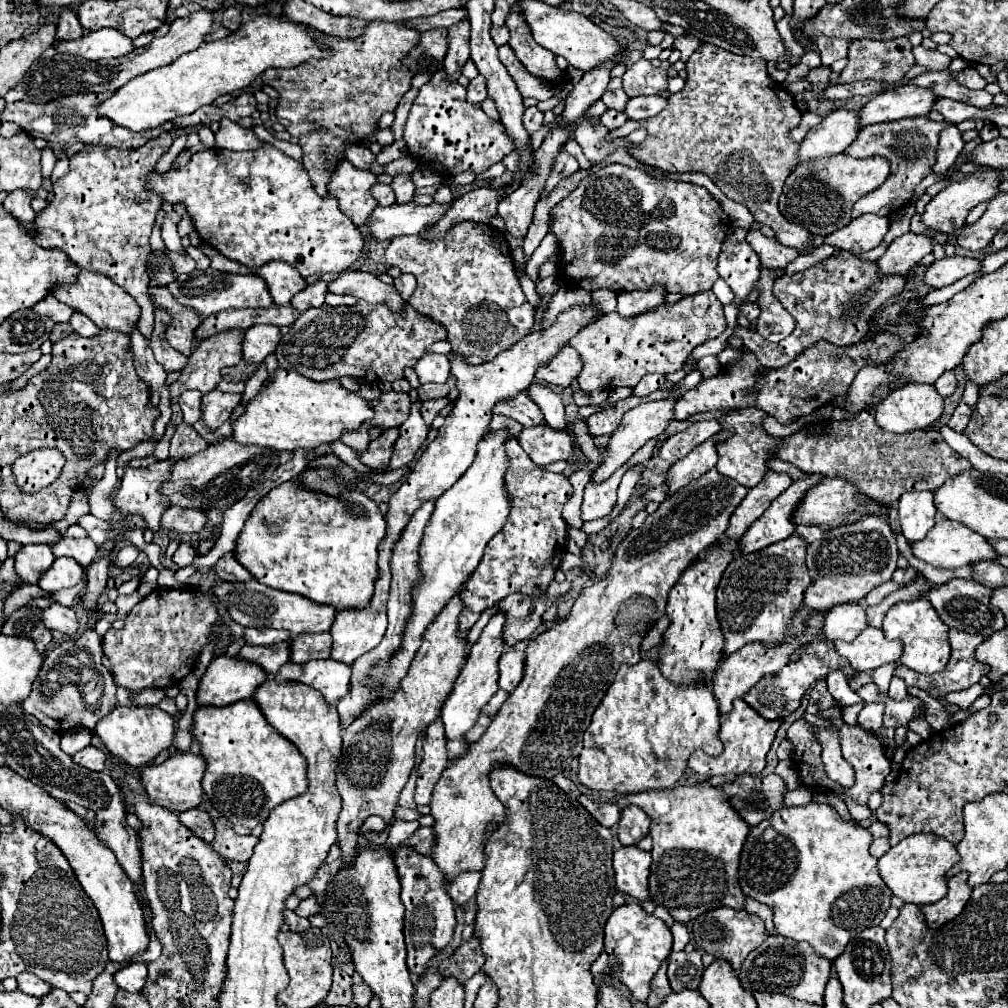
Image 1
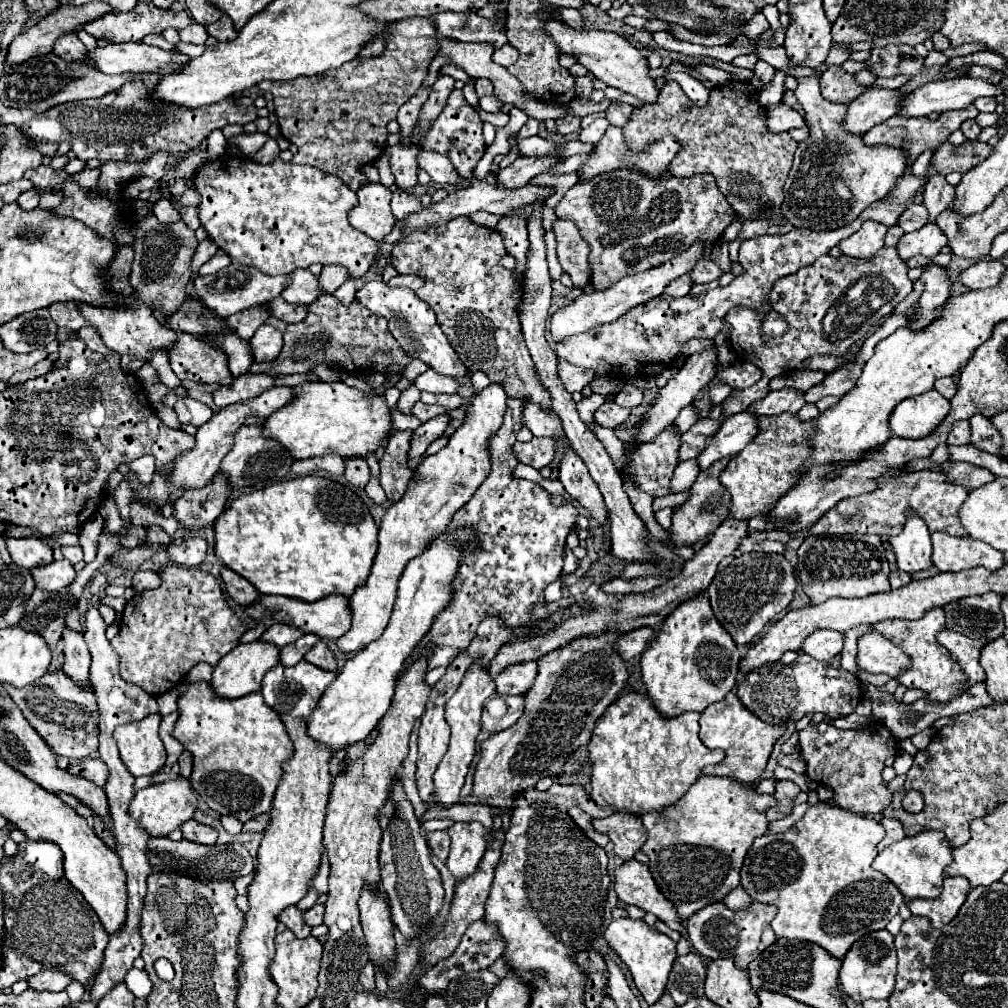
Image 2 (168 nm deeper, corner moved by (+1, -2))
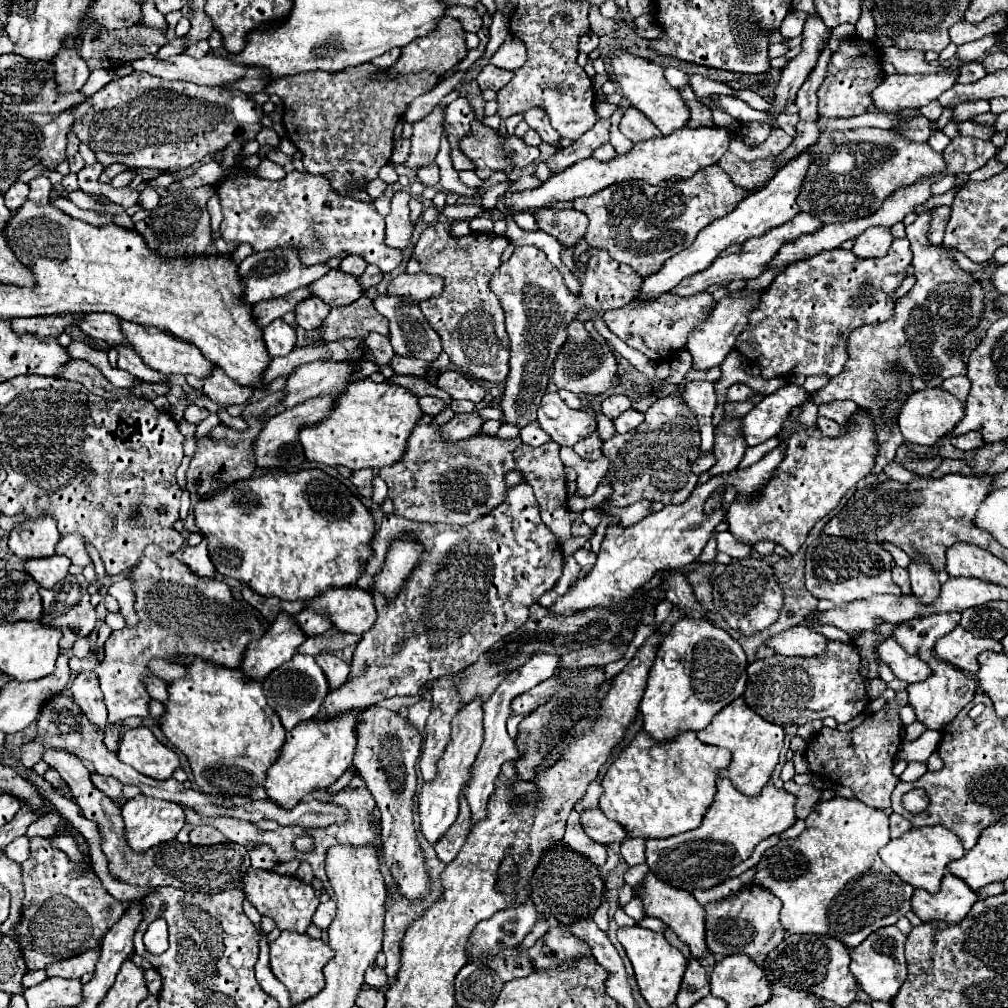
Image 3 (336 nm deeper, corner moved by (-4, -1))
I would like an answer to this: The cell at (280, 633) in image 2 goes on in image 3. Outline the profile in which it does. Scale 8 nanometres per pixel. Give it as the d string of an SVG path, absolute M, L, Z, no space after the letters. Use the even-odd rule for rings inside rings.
M306 607L300 615L296 615L296 621L306 635L322 635L332 627L326 615L318 615L318 611L310 611L310 607Z

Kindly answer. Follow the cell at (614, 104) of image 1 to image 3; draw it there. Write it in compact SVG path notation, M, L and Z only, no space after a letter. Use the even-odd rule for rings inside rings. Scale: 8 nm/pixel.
M628 107L628 111L624 113L622 121L620 121L620 131L632 141L632 143L640 143L652 137L660 137L658 127L654 127L650 123L650 119L646 115L642 115L638 109Z

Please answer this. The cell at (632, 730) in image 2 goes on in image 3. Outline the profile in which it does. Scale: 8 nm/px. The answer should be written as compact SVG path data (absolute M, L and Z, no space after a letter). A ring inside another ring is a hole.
M640 731L602 777L604 793L600 797L600 807L608 819L614 819L624 827L630 839L666 839L692 831L700 827L708 805L714 801L718 773L730 765L730 759L730 751L700 743L692 731L686 731L668 743L656 743L646 735L646 731Z

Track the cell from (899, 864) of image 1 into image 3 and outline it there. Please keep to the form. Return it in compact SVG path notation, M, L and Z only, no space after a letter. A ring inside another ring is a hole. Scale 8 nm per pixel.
M942 825L934 827L920 827L920 829L910 829L902 837L892 839L886 847L880 849L882 861L900 875L906 883L910 883L914 889L924 889L928 893L938 893L940 891L940 881L946 875L946 865L954 859L960 859L964 853L962 841L948 831Z

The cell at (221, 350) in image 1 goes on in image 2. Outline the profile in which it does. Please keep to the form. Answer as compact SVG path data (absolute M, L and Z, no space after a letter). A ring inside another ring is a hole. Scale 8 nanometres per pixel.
M257 306L257 308L247 308L245 312L237 312L233 316L229 316L229 320L223 320L225 326L235 332L241 340L249 340L255 330L269 318L269 312L265 306Z

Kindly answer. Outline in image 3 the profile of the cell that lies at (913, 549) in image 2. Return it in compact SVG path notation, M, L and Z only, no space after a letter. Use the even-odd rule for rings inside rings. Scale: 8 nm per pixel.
M912 561L908 571L910 571L910 581L912 581L912 593L918 599L922 599L922 603L934 603L940 591L940 583L934 569L928 563Z

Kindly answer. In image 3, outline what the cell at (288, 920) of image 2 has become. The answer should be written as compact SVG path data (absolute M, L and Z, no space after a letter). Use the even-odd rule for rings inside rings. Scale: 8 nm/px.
M250 867L244 875L244 883L240 887L246 895L246 899L256 907L256 911L264 917L270 917L280 931L296 931L306 933L308 925L312 923L312 915L318 907L318 897L314 895L314 889L310 883L300 881L294 875L278 875L276 871L264 871Z

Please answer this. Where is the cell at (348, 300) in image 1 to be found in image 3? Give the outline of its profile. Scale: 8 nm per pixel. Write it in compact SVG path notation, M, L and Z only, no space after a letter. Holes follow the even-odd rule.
M368 265L368 267L366 267L366 271L364 271L364 273L362 273L362 277L360 277L360 283L362 283L362 287L364 287L364 289L370 289L370 287L378 285L378 283L382 281L382 277L384 277L384 273L380 271L380 267Z

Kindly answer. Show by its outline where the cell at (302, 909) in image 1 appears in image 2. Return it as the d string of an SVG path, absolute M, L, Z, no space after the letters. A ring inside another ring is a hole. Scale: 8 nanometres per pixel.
M315 904L313 908L303 912L303 920L309 926L319 926L323 922L323 904Z

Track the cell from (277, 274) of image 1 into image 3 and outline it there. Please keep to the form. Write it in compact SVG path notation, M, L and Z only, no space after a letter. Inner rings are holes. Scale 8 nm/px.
M340 269L328 271L324 277L314 281L310 289L316 297L320 297L324 303L332 307L354 303L364 293L362 285L358 285L358 277L346 275Z

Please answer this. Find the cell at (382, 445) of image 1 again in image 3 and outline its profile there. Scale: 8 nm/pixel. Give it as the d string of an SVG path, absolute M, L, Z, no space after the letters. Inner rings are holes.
M420 423L408 439L402 461L380 469L380 477L388 483L388 497L394 501L396 515L412 521L466 525L488 515L502 503L510 487L504 477L510 471L518 471L522 481L534 489L542 521L554 531L558 543L564 543L570 539L570 517L566 507L566 473L558 449L560 445L554 441L530 447L522 443L520 437L500 439L490 435L476 435L450 443L442 439L440 427Z

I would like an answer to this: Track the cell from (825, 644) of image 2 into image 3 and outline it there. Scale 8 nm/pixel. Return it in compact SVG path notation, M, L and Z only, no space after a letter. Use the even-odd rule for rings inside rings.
M796 625L796 627L790 627L788 631L778 633L776 639L768 639L764 645L774 649L774 653L778 655L814 657L826 649L826 637L822 637L820 633L804 625Z

